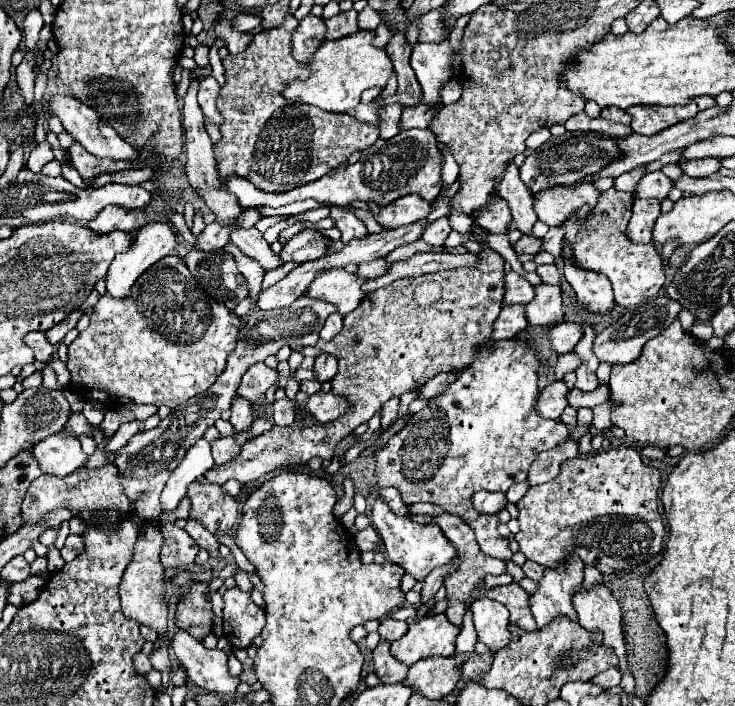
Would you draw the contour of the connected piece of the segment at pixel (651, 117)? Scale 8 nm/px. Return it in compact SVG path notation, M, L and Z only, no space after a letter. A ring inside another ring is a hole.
M698 97L690 99L686 107L628 107L626 111L632 115L632 129L640 135L654 135L662 129L694 117L698 111L714 107L716 101L712 97Z

